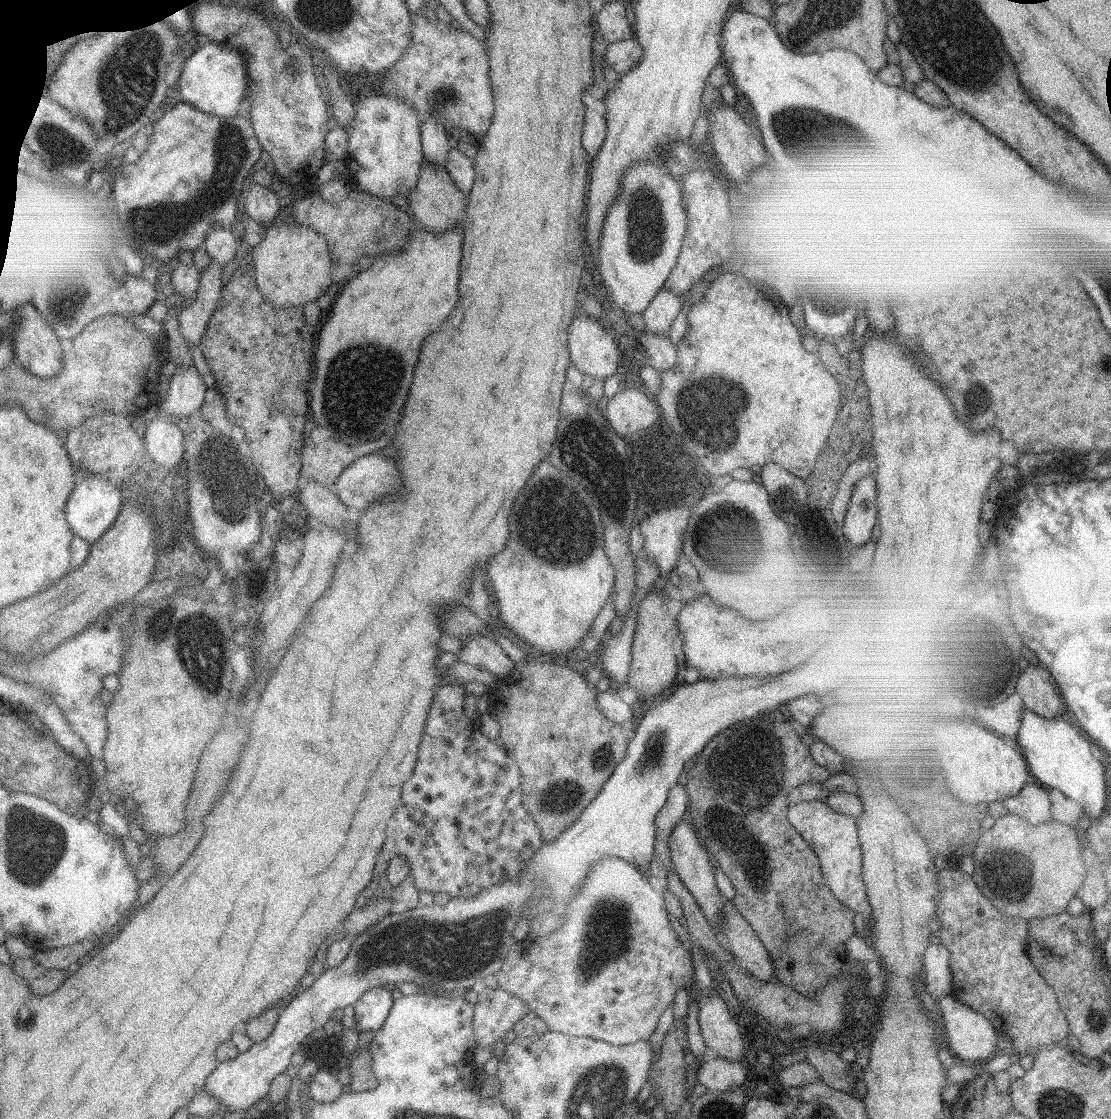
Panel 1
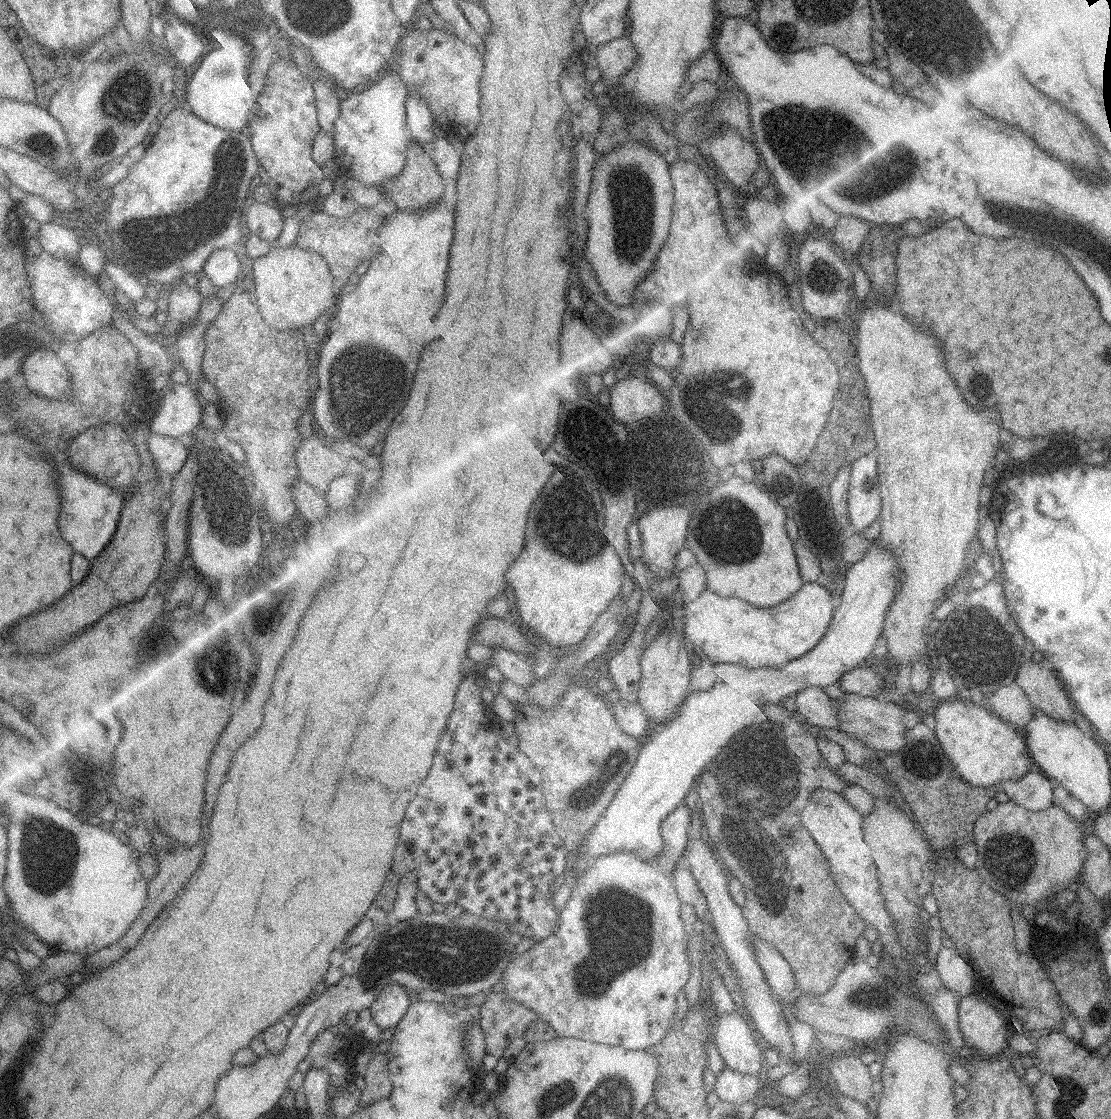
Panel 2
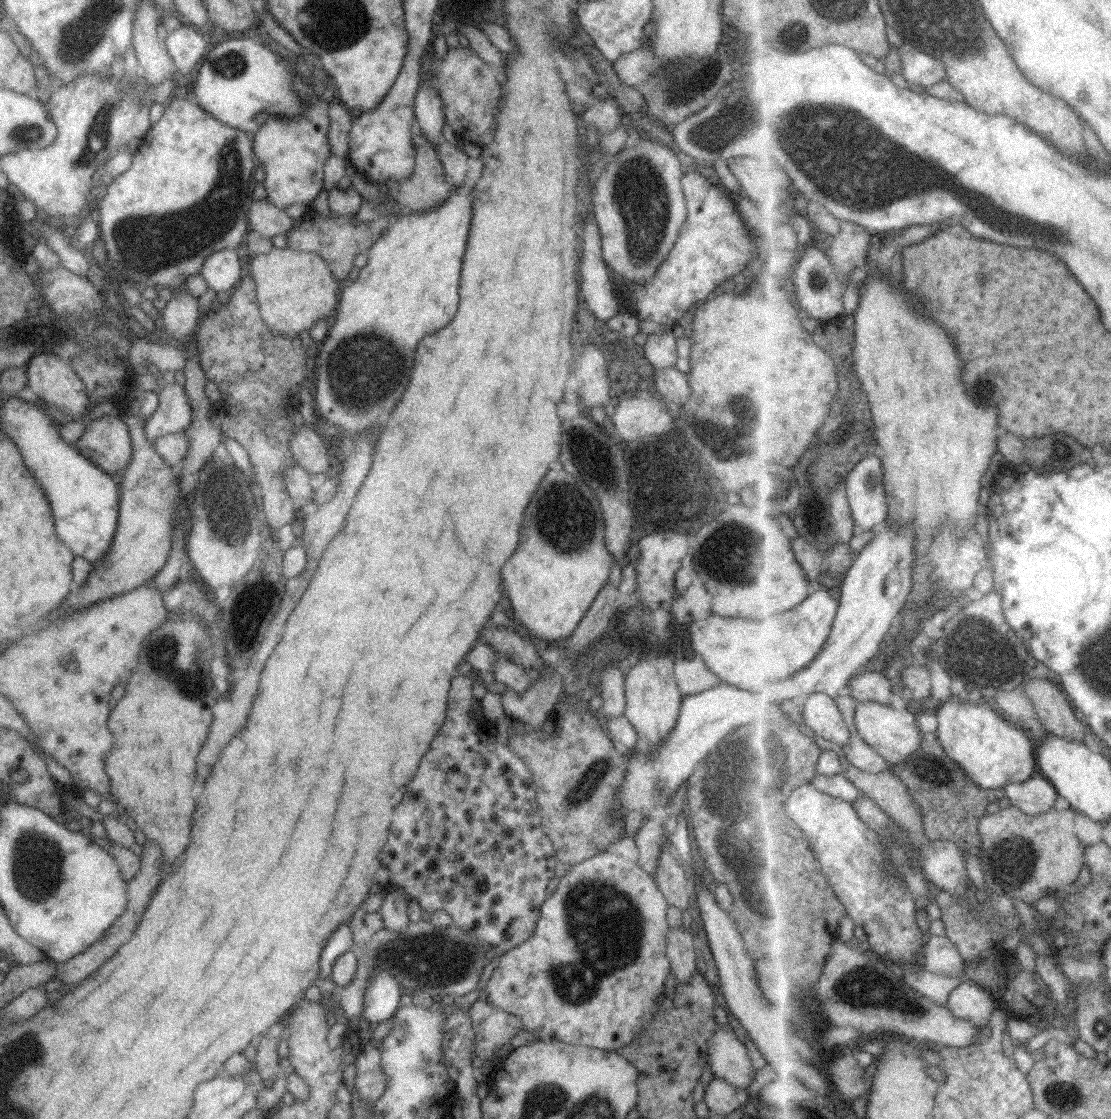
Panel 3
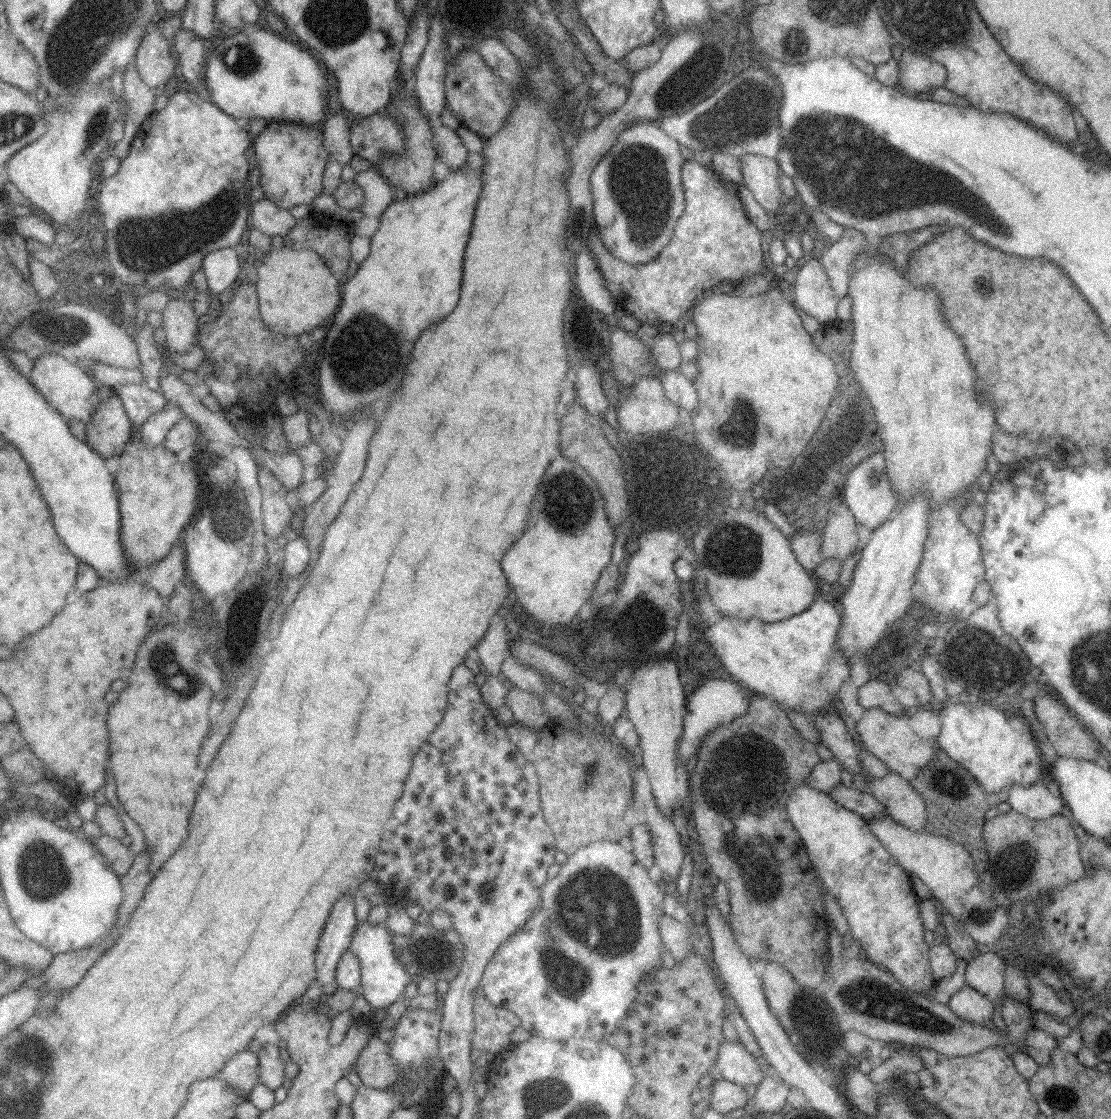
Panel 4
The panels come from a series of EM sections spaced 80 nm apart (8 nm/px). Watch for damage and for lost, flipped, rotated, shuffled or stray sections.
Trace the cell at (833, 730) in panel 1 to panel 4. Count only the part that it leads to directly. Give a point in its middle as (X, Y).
(890, 738)

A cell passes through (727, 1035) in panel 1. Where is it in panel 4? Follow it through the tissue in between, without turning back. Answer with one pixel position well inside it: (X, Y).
(733, 1063)

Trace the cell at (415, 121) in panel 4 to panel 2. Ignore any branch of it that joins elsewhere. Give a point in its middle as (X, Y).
(421, 187)

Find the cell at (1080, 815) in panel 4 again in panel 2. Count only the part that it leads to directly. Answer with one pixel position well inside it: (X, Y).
(1060, 751)

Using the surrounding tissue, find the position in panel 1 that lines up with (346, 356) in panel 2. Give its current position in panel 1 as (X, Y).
(346, 344)

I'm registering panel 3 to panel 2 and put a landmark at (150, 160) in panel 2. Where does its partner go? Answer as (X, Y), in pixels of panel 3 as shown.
(150, 155)

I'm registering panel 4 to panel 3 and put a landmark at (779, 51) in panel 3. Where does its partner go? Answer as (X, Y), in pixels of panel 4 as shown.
(781, 57)

